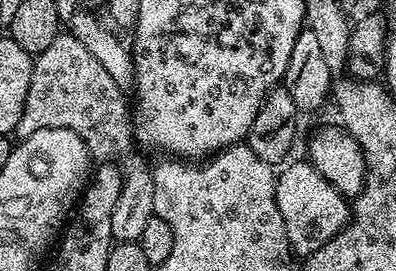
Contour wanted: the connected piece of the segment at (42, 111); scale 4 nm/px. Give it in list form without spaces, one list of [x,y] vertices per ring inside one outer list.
[[[58,34],[55,42],[47,46],[34,59],[33,69],[31,70],[31,86],[27,90],[27,102],[23,106],[23,114],[17,123],[16,135],[24,138],[35,134],[35,130],[47,130],[48,128],[66,128],[75,130],[79,138],[87,146],[87,150],[97,158],[113,158],[113,155],[125,151],[134,141],[133,129],[131,127],[131,106],[125,102],[126,93],[103,70],[103,62],[79,42],[79,38],[68,34]]]

